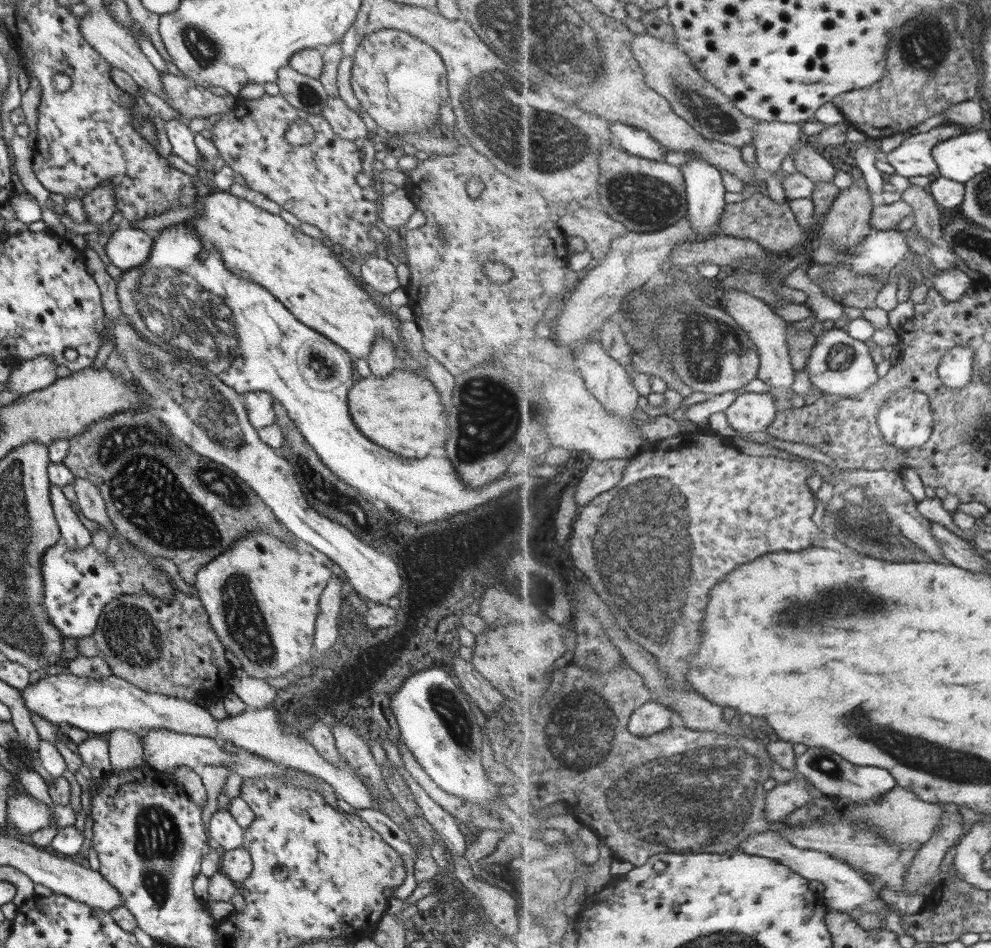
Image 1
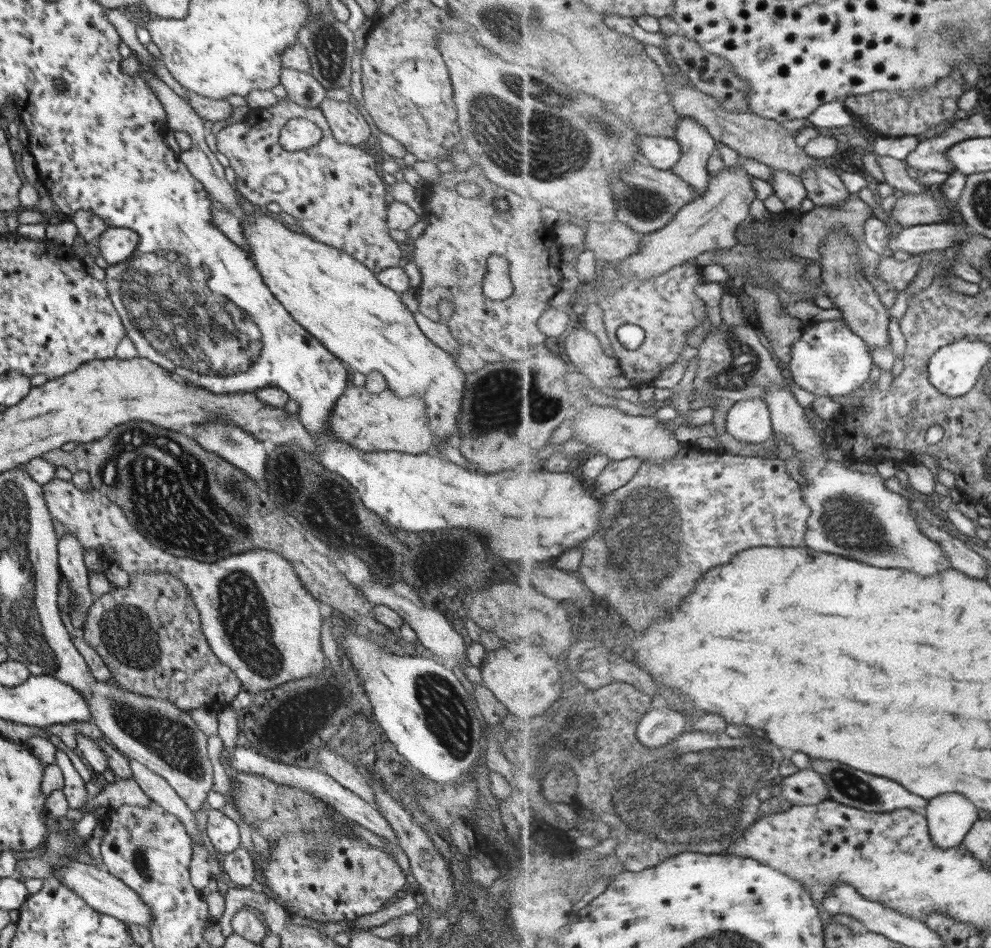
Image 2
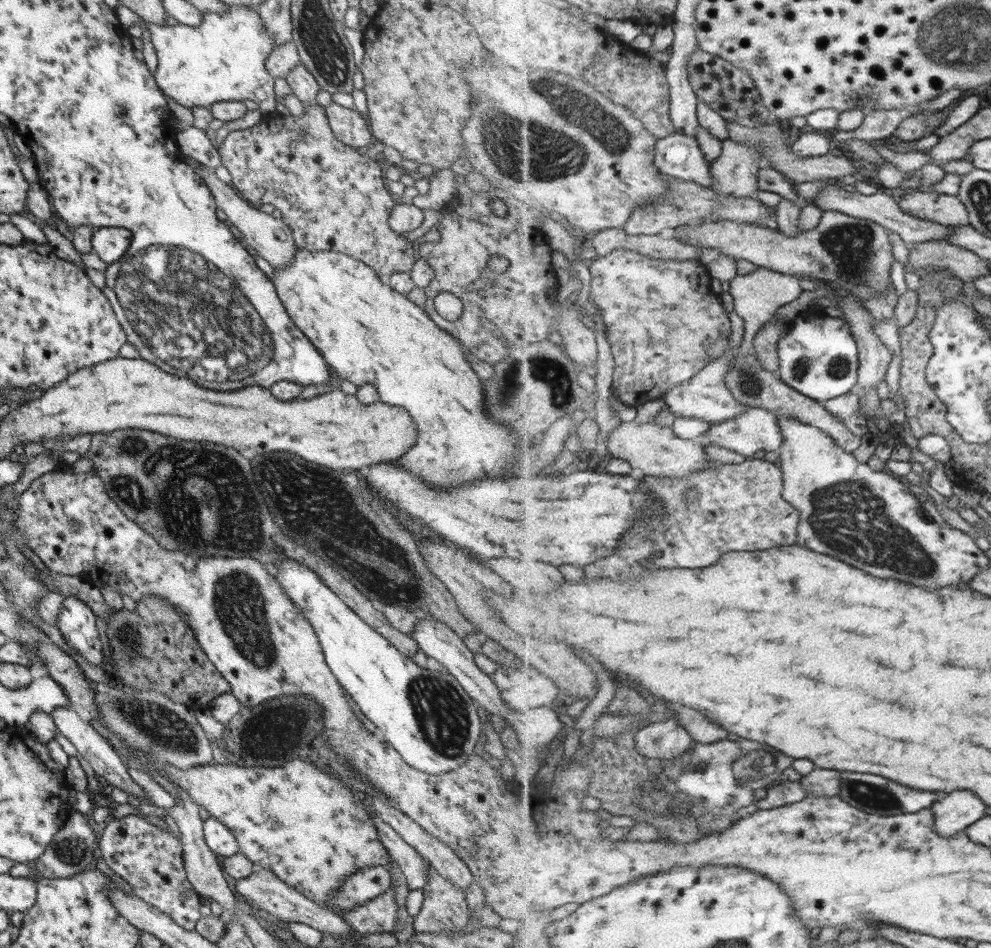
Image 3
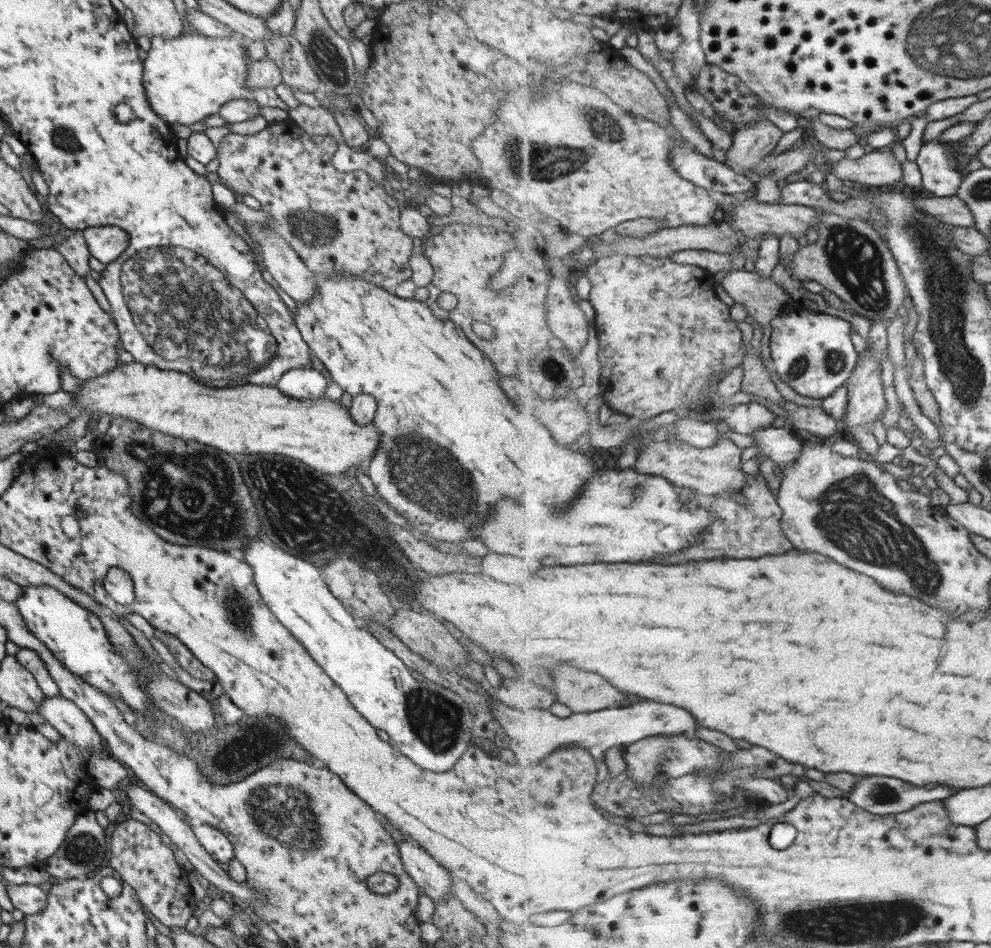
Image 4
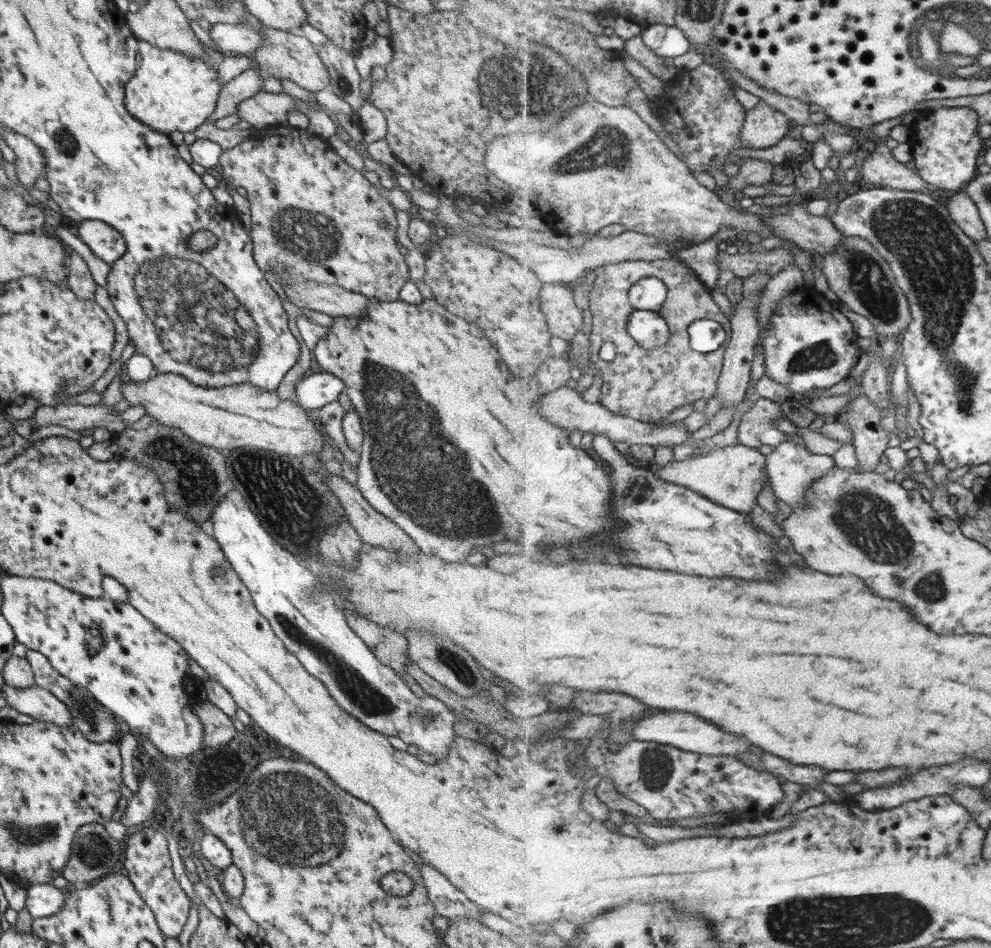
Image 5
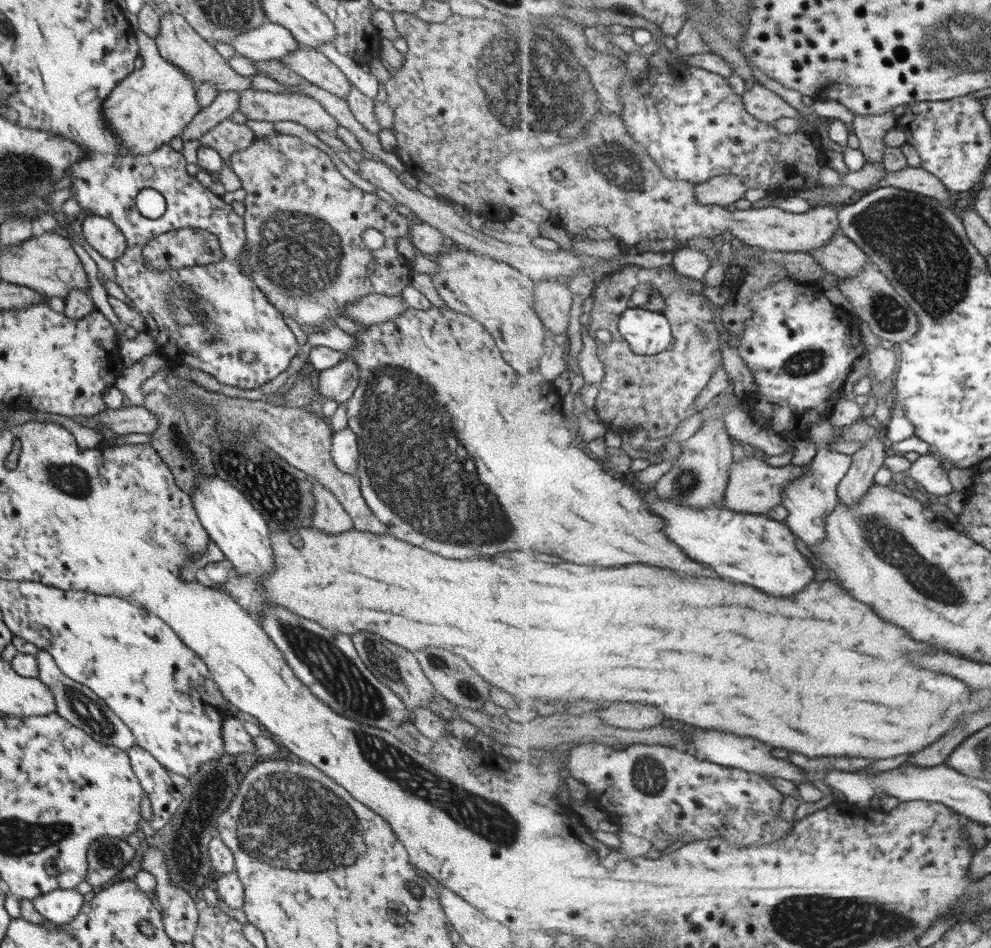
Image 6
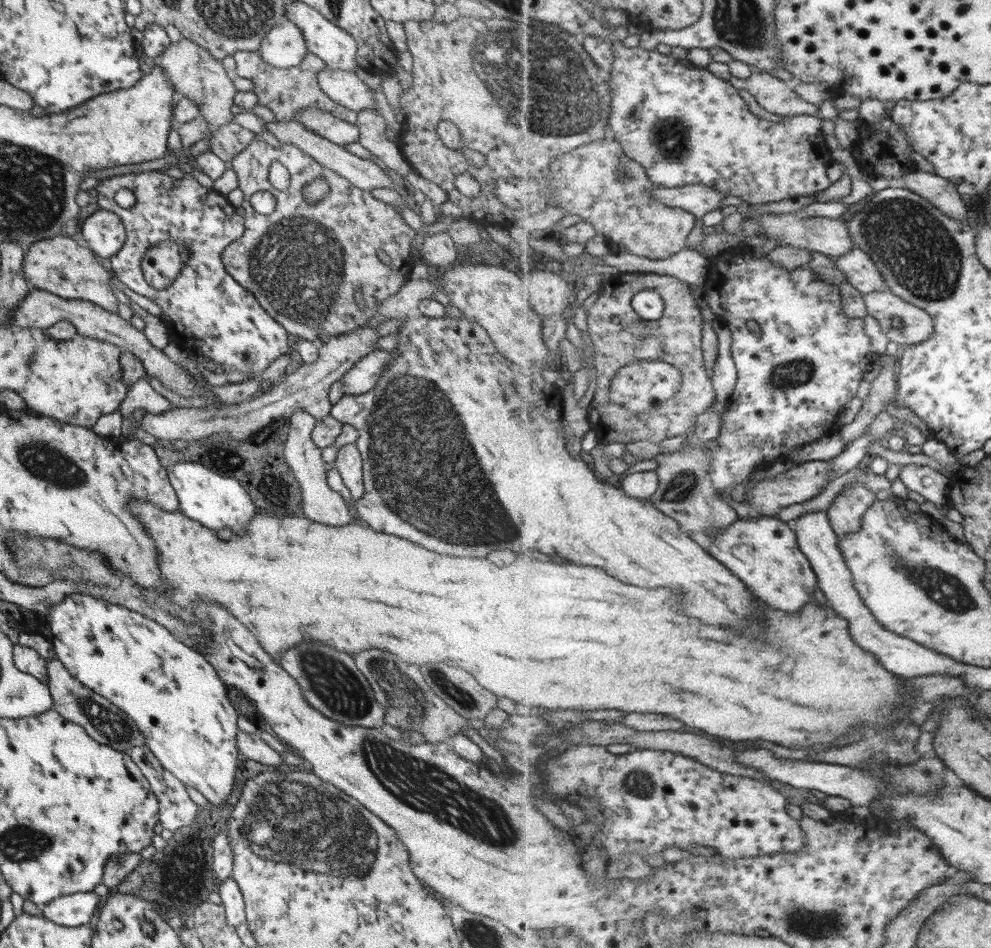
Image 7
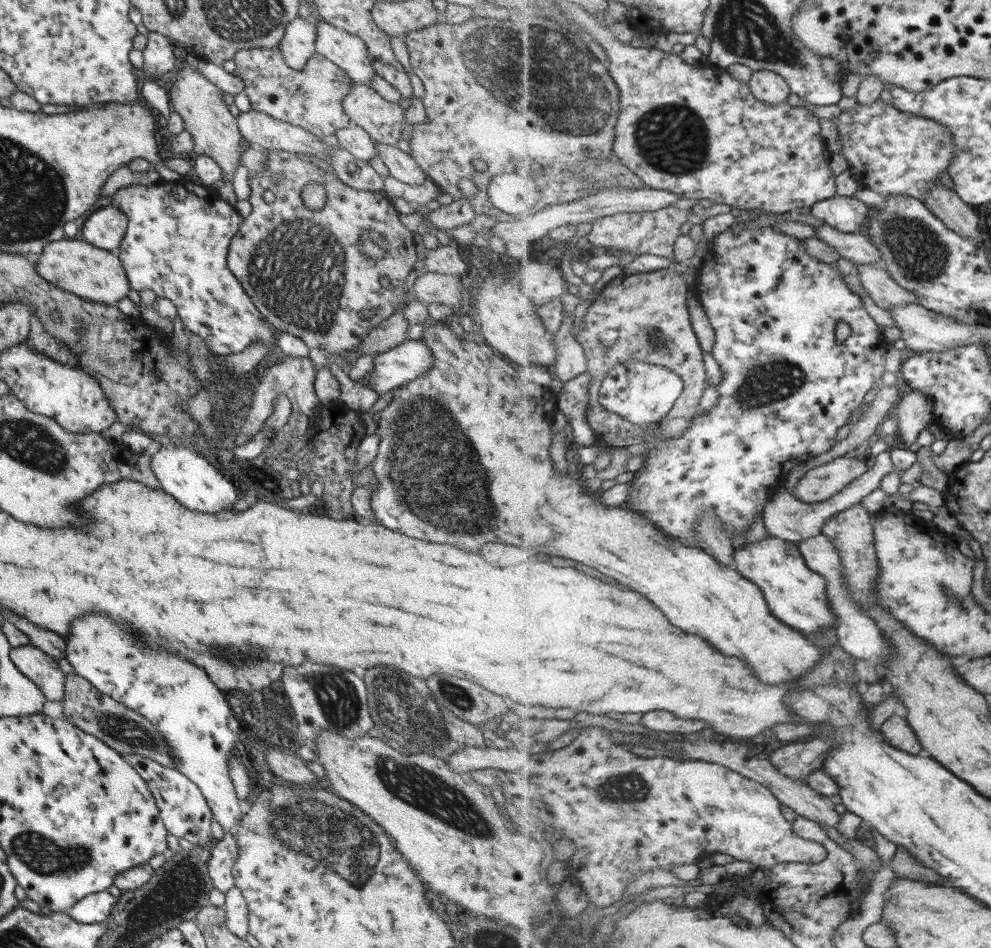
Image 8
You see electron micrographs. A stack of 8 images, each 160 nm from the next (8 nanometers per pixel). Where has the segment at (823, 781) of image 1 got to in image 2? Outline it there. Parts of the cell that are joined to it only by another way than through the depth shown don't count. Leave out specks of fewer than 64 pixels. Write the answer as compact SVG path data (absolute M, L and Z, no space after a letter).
M819 758L809 759L810 768L819 772L829 788L830 798L835 799L841 804L860 808L861 810L874 813L893 812L897 809L912 809L919 808L925 810L928 806L928 800L913 794L899 784L895 780L889 780L889 778L883 776L875 776L875 774L867 774L867 772L861 772L861 770L855 770L847 764L841 764L841 762L825 762L825 760L819 760Z

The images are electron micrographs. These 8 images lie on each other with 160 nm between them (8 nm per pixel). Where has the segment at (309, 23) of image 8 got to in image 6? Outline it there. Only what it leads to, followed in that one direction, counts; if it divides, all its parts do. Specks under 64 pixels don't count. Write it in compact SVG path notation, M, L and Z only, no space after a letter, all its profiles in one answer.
M269 22L234 36L229 45L233 47L236 55L240 54L255 62L279 61L282 56L299 47L287 29Z

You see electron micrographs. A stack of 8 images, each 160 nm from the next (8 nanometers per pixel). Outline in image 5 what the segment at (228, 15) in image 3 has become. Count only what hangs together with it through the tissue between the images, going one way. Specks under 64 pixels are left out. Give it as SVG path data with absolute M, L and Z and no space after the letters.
M139 39L137 41L139 56L141 56L141 60L139 60L139 66L135 69L134 75L131 79L128 80L127 83L124 84L124 107L125 110L131 115L134 116L139 122L146 124L149 128L160 132L161 134L169 135L170 132L193 132L197 126L203 124L205 120L207 120L208 116L212 114L213 109L215 108L215 103L220 91L220 82L216 77L216 67L219 57L208 50L207 53L204 53L204 56L200 56L199 58L190 58L190 56L183 56L180 52L175 52L173 50L166 50L165 48L155 48L151 46L148 42Z

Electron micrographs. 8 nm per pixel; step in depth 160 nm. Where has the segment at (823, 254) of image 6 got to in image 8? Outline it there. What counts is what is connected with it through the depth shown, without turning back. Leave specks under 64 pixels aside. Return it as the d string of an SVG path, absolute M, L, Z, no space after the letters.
M859 264L860 279L873 302L881 309L893 309L901 305L919 304L917 295L903 288L887 268L877 264Z

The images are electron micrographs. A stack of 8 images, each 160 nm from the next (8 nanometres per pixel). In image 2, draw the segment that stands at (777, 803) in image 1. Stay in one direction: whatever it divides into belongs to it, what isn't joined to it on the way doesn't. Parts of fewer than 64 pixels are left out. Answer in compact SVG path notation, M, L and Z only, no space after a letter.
M811 768L803 769L789 777L784 778L781 782L779 782L781 788L783 788L781 797L789 801L791 806L821 804L821 802L830 798L829 788L827 788L827 784L825 784L823 776L821 776L819 772L815 771L816 770Z

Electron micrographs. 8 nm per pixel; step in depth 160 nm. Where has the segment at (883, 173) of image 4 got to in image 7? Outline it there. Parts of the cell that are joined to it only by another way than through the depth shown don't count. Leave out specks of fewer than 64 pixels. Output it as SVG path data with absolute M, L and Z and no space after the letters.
M915 170L901 178L903 187L923 196L941 212L953 219L965 222L969 208L961 200L957 186L937 174Z

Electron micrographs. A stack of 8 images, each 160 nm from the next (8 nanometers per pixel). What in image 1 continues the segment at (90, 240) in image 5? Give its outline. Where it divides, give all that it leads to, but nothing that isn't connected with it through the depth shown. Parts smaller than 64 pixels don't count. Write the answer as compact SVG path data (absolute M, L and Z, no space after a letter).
M122 224L103 241L103 245L109 262L124 271L146 262L152 242L145 232Z

